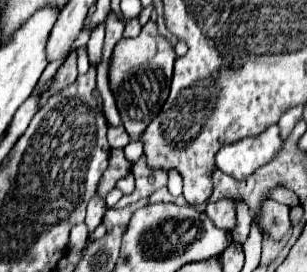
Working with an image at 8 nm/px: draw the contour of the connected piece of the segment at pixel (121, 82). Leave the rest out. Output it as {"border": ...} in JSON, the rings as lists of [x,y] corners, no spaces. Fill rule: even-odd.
{"border":[[[153,21],[143,25],[137,37],[131,39],[123,37],[117,41],[109,61],[109,85],[115,95],[121,121],[127,133],[131,135],[131,139],[137,139],[147,129],[147,125],[155,119],[155,115],[161,111],[169,95],[173,63],[175,63],[173,45],[157,33]]]}

